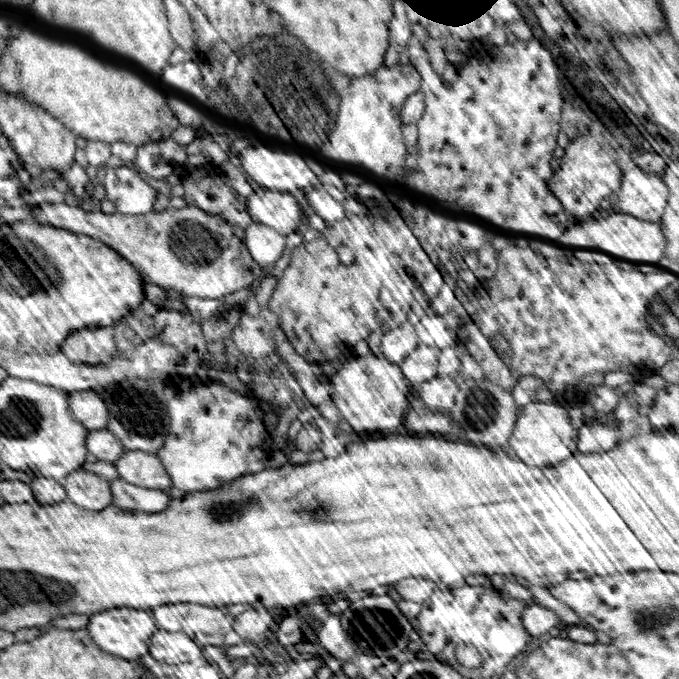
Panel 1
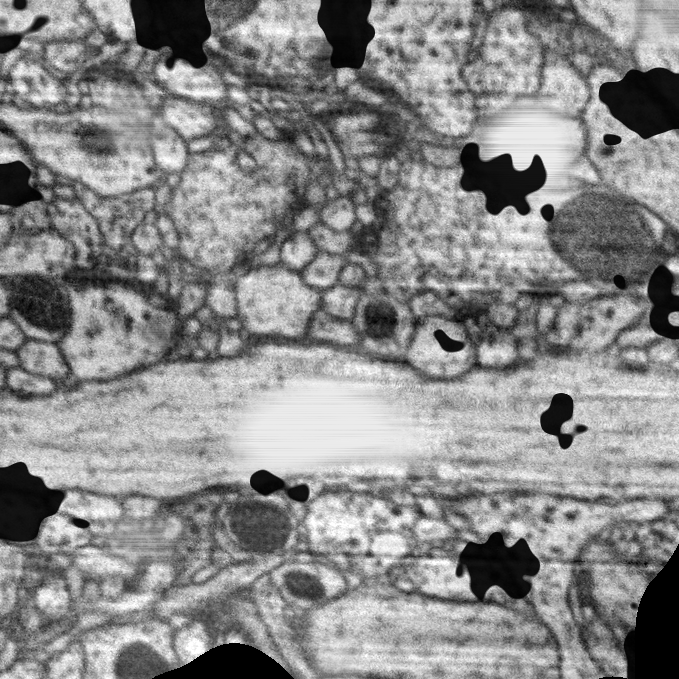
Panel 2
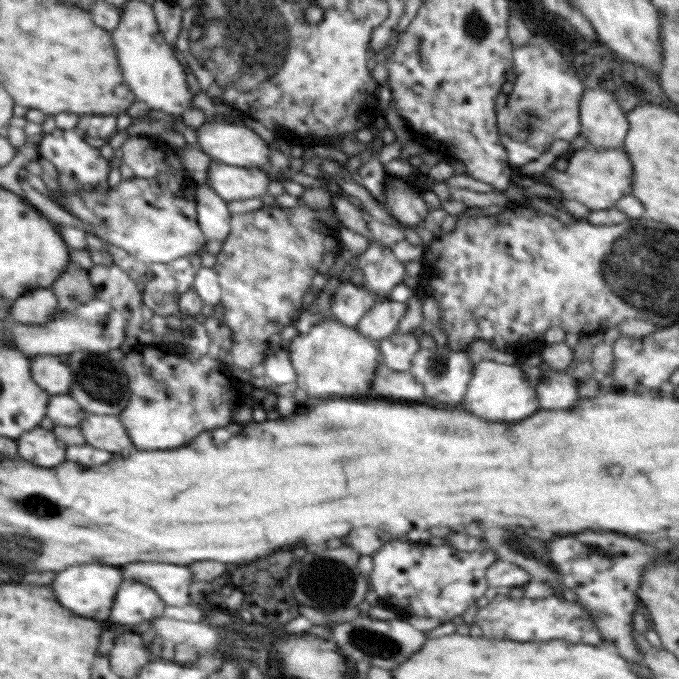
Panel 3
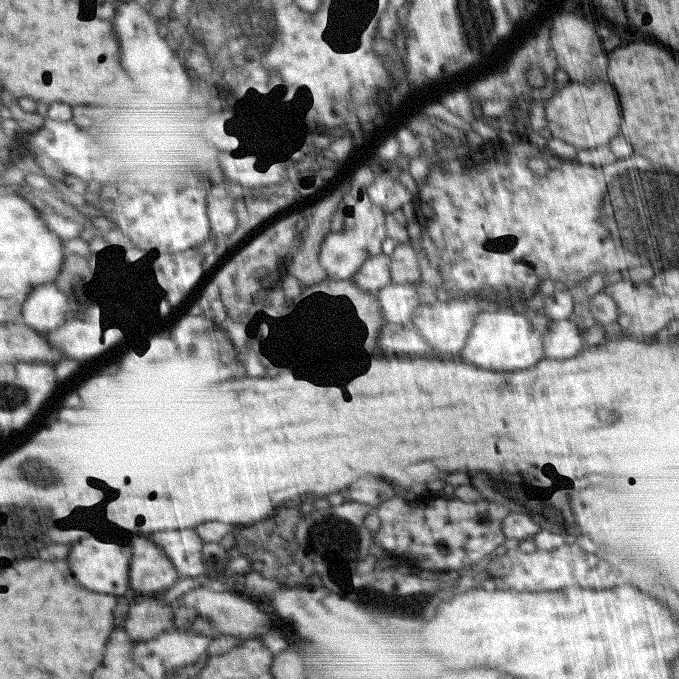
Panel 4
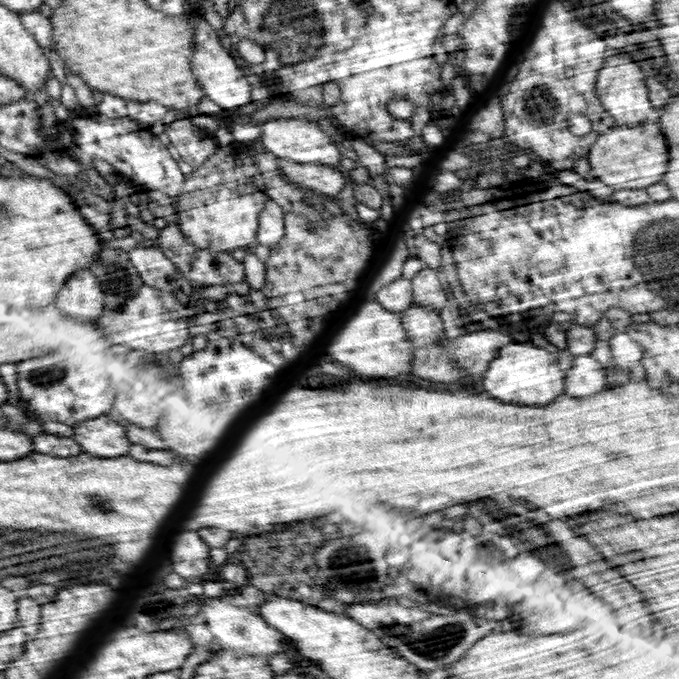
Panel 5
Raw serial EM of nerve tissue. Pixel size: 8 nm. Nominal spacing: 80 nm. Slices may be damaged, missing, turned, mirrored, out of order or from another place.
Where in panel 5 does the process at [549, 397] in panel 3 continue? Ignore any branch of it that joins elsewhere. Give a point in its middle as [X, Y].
[587, 377]

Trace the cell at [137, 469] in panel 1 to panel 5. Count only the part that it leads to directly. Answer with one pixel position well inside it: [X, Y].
[185, 436]

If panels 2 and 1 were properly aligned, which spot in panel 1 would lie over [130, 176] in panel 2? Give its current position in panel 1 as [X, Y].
[229, 275]

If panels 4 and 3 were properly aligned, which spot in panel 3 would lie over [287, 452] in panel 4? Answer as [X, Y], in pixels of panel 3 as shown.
[288, 496]

